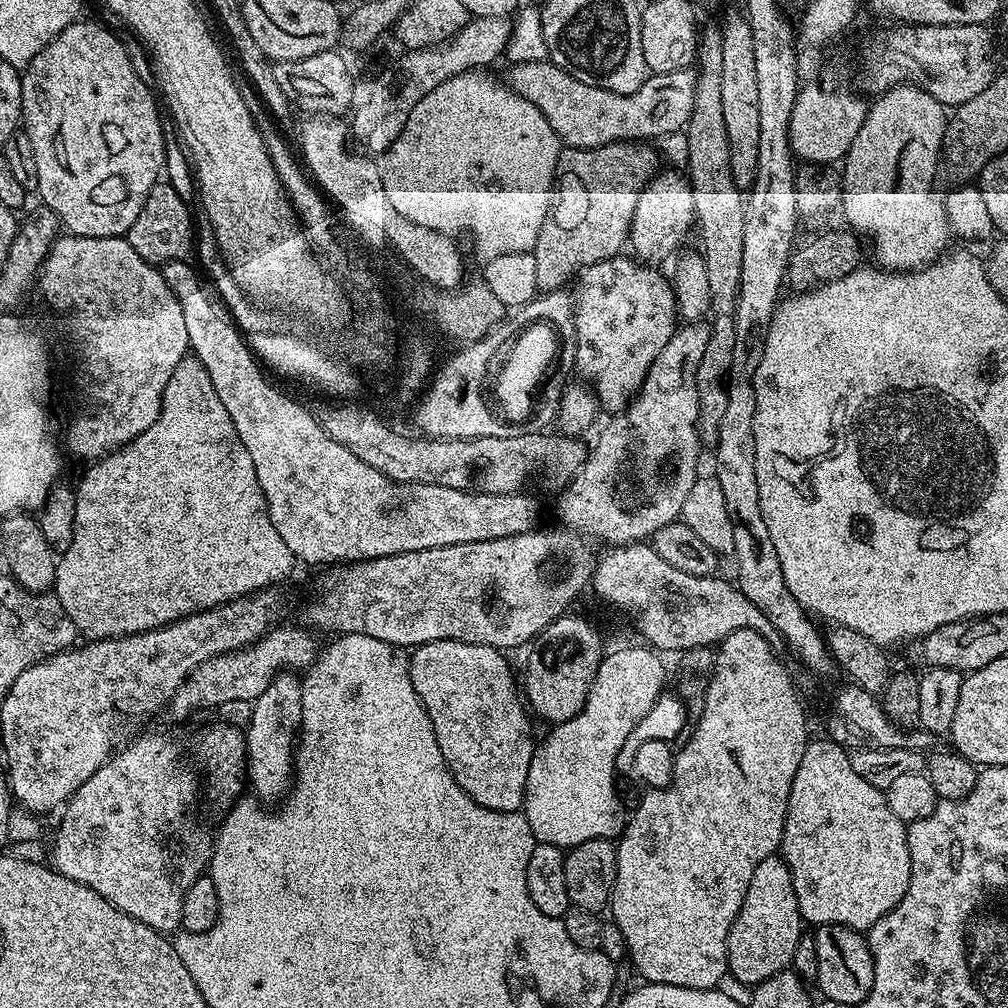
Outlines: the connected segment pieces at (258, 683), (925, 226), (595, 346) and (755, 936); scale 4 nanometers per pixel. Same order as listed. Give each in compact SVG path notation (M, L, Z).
M284 627L273 628L267 636L255 640L247 648L227 652L218 658L210 658L210 662L202 662L202 666L198 666L198 670L194 670L194 674L190 674L188 681L177 690L170 705L170 712L178 719L184 720L199 708L216 708L219 704L247 705L262 695L266 686L270 686L270 682L279 672L311 668L318 659L316 640L311 636L313 633L307 627Z
M897 84L888 89L887 92L877 95L876 101L871 101L866 118L862 122L862 130L858 130L854 142L850 142L850 150L844 156L842 161L843 175L843 192L844 207L842 211L843 218L848 219L847 227L851 231L866 238L868 235L872 239L872 248L870 244L870 252L876 255L875 263L881 269L890 272L915 272L918 268L925 268L928 264L933 264L939 260L941 256L949 251L948 243L954 240L952 235L952 227L948 221L946 214L946 206L944 205L945 193L943 191L936 192L936 171L939 173L942 168L942 153L944 151L944 135L948 129L949 113L946 111L945 105L938 103L930 94L926 94L926 90L922 90L919 84Z
M621 254L611 260L603 260L583 268L575 281L574 311L572 326L576 342L575 371L585 376L593 392L596 394L599 407L609 408L615 414L628 407L633 396L640 391L654 358L662 354L662 346L670 342L670 338L678 330L678 311L676 295L669 277L664 276L655 267L649 266L635 258Z
M779 855L767 856L765 860L758 862L754 869L750 886L746 890L746 898L734 918L734 926L730 926L728 931L728 971L731 979L736 979L740 984L755 986L785 971L792 963L794 950L802 935L800 924L802 925L802 917L788 864Z

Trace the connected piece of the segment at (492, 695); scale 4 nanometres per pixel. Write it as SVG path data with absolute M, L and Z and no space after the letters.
M435 640L411 649L408 677L422 706L426 706L426 714L430 714L442 758L448 763L458 786L462 786L462 790L466 790L466 794L470 794L470 798L483 808L519 812L524 802L526 774L530 774L534 739L532 724L528 721L529 709L522 699L521 689L516 689L512 668L504 661L504 656L499 648L457 640Z

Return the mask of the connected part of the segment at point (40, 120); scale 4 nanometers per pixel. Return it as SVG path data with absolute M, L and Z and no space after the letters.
M81 18L76 23L66 26L62 34L53 38L35 58L23 69L20 78L22 90L22 128L28 133L30 146L34 146L34 158L38 161L38 186L35 191L41 196L43 207L49 208L56 215L57 221L64 224L73 236L89 236L90 238L110 238L124 236L134 226L134 218L142 210L150 190L161 179L160 167L164 164L164 128L160 125L160 112L156 109L156 100L148 89L148 84L136 73L124 44L108 28L100 24L91 24L87 18Z

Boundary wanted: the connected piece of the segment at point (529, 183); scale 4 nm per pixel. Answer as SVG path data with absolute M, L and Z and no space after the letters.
M471 70L469 72L458 72L449 80L442 81L422 102L418 102L416 111L410 114L408 127L398 134L398 138L389 146L387 152L379 157L380 177L382 186L386 190L386 198L410 222L418 222L418 226L428 226L430 230L438 230L442 234L453 238L459 237L459 232L469 232L472 235L472 248L481 256L481 261L488 261L504 254L518 254L519 252L533 251L537 239L540 237L542 222L548 213L548 207L552 205L552 193L554 191L554 177L556 175L556 163L560 161L562 145L554 134L550 122L538 110L538 106L522 97L507 83L499 84L492 80L488 70Z

